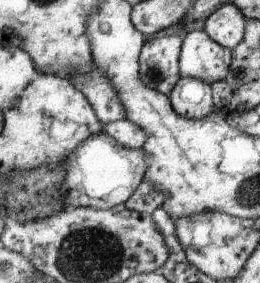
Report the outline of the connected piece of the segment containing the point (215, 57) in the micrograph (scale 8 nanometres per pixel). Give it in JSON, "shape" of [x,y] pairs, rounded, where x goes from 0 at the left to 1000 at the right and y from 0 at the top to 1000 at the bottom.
{"shape":[[[785,110],[727,113],[704,138],[692,247],[704,272],[746,272],[804,290],[869,283],[888,251],[896,173],[815,141]]]}

